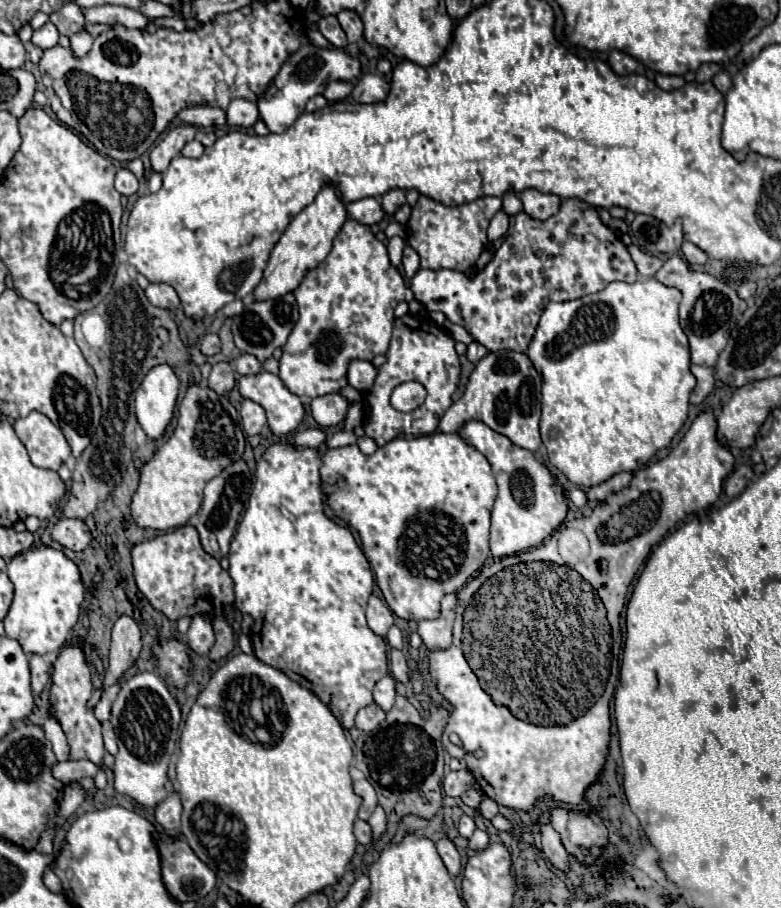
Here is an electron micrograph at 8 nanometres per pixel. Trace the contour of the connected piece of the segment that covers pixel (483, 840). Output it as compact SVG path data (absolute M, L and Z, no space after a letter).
M475 830L475 834L469 838L471 850L483 850L483 848L487 848L487 844L489 844L489 838L487 838L487 832L483 832L483 830Z

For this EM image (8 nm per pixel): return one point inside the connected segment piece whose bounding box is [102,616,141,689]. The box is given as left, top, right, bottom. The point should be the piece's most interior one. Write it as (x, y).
(125, 637)

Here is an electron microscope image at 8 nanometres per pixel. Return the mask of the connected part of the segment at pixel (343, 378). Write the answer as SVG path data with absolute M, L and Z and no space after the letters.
M351 218L337 234L329 256L319 262L317 268L307 270L293 294L299 306L299 320L289 334L287 344L283 346L283 356L279 360L279 378L291 392L309 398L329 392L341 392L341 388L347 386L347 366L351 360L371 362L375 356L385 354L391 340L395 306L401 300L413 300L413 292L405 284L403 274L389 262L387 246L373 236L371 226L359 224Z

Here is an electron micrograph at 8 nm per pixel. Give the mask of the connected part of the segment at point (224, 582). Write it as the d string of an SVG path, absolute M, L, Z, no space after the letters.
M181 526L175 532L131 546L131 562L137 588L169 620L179 620L185 614L219 614L233 606L233 582L219 562L203 550L193 526Z

